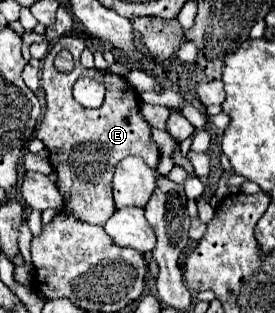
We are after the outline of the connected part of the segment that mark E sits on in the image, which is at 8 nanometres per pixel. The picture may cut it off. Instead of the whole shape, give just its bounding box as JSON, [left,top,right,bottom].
[36,36,160,224]

